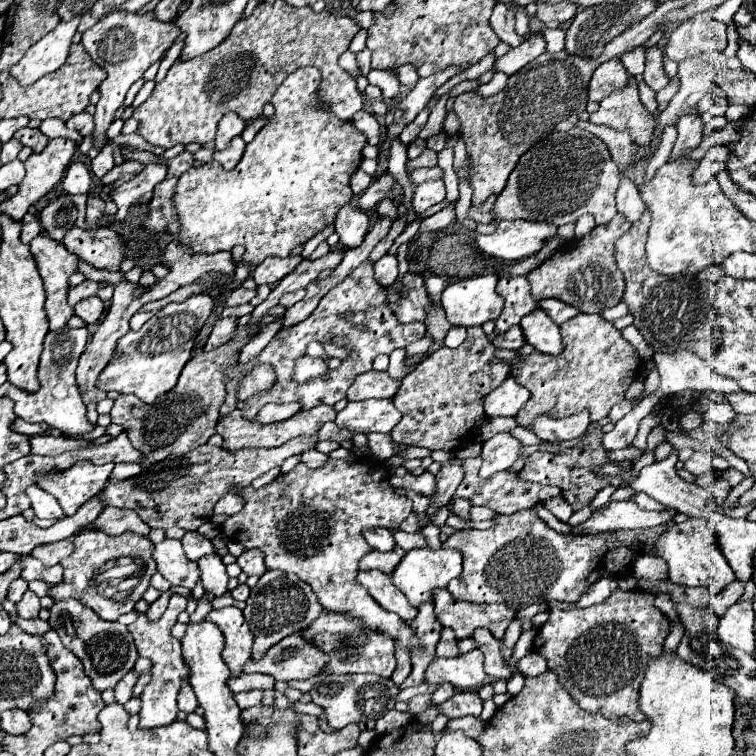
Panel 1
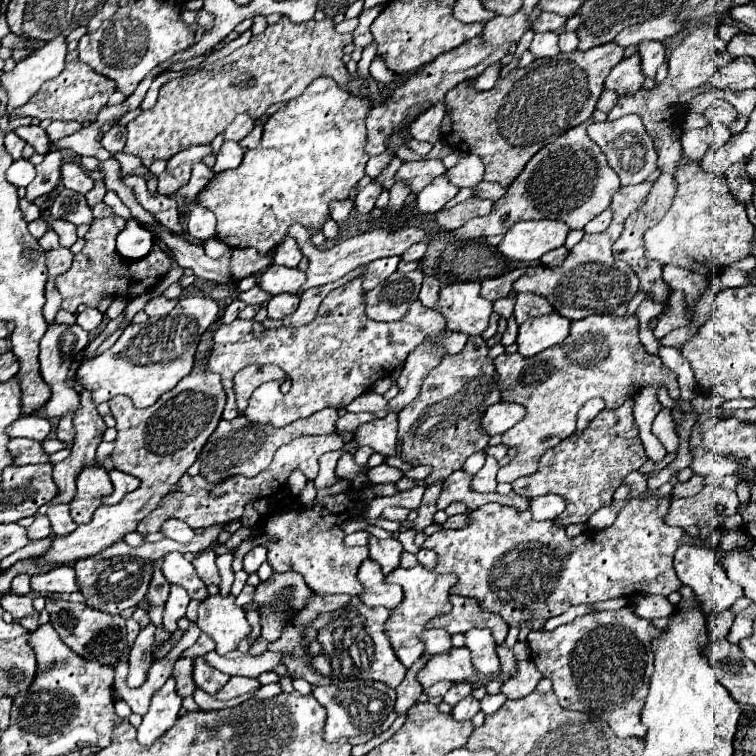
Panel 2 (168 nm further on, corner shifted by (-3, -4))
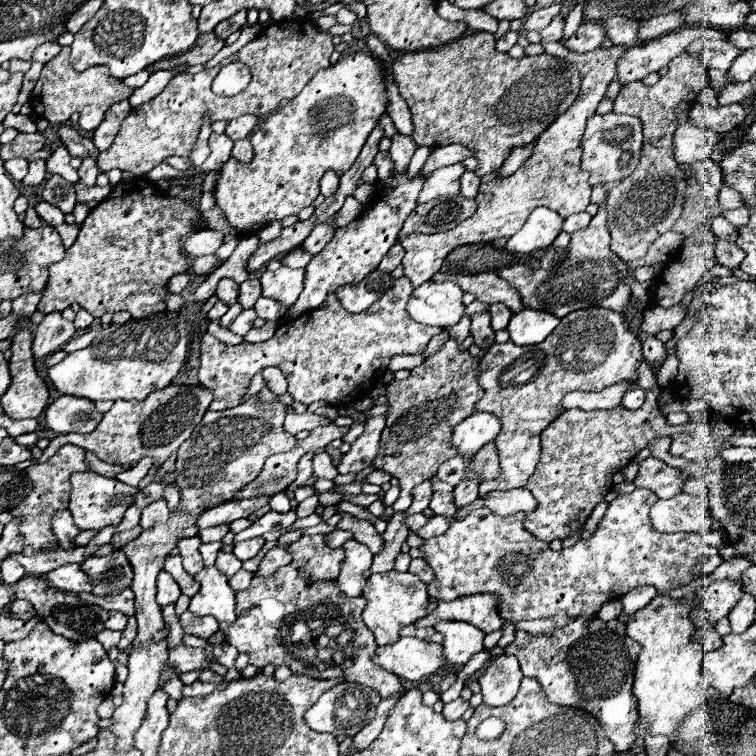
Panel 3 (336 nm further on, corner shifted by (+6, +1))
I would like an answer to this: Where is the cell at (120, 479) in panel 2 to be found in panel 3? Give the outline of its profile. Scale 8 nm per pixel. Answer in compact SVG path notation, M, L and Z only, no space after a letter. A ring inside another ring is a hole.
M143 458L135 468L117 474L117 480L125 482L125 484L129 484L129 486L139 486L139 482L147 476L147 472L151 470L151 466L153 466L153 460L151 460L151 458Z

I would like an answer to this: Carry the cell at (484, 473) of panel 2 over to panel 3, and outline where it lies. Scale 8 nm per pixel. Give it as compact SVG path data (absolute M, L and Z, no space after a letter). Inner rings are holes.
M471 480L471 482L459 482L455 486L455 506L457 508L465 508L471 502L475 502L479 498L479 480Z

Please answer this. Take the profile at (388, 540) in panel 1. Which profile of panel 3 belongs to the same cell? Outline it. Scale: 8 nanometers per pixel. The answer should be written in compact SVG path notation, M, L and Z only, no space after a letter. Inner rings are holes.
M335 528L333 532L325 534L323 538L325 538L325 544L327 544L329 548L341 548L341 546L345 544L345 540L349 540L349 532Z

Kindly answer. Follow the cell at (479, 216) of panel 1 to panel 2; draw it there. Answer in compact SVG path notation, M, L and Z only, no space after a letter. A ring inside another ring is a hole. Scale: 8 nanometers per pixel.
M466 199L464 203L452 207L452 209L444 209L444 211L438 211L436 213L436 221L440 227L444 229L460 229L466 221L474 219L474 217L482 217L482 215L488 215L492 211L492 205L494 201L488 201L488 199Z

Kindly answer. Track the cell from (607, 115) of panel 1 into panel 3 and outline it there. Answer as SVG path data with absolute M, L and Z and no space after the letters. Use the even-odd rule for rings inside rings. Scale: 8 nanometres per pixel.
M683 52L669 62L669 70L659 78L657 84L645 86L643 82L633 82L621 88L615 98L613 112L637 116L643 124L643 150L639 166L623 178L617 186L607 192L607 228L611 232L611 250L625 262L633 262L645 256L647 248L661 234L669 232L677 216L681 216L685 204L687 174L679 168L673 156L673 134L677 126L689 122L689 110L695 106L699 92L707 86L709 78L697 56Z

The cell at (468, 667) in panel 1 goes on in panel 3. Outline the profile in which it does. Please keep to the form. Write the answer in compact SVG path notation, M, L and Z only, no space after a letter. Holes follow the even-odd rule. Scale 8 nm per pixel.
M401 638L395 644L379 646L373 654L373 662L403 680L421 682L435 674L435 670L445 664L445 658L441 656L441 644L419 638Z

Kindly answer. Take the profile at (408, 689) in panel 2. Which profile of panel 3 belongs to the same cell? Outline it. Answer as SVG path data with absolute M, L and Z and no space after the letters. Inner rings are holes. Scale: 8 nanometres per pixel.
M399 692L397 696L391 696L391 698L381 700L381 704L377 706L375 718L373 718L357 736L353 736L353 742L351 742L351 750L353 750L353 752L365 750L365 748L379 736L379 732L381 732L381 728L383 728L383 724L385 724L385 720L387 720L387 712L393 708L395 700L399 700L401 694L403 694L403 692Z

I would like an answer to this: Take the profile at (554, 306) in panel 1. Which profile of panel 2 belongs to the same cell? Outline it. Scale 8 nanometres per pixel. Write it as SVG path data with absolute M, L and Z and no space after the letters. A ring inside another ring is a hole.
M518 293L516 307L514 307L514 319L518 325L522 325L528 317L540 317L552 313L554 307L546 301L546 297L538 297L534 293Z

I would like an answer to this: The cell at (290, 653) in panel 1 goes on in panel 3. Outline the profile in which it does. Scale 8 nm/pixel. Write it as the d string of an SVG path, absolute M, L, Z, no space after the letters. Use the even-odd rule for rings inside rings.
M175 646L169 650L169 666L177 672L189 672L189 670L197 670L197 668L207 668L209 662L205 660L203 648L189 648L189 646Z

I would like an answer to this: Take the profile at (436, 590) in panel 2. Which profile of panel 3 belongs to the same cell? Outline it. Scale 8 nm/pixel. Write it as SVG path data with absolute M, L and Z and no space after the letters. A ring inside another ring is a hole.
M397 570L369 576L363 598L367 600L367 606L363 610L363 622L373 632L375 642L379 646L395 644L399 640L399 630L403 626L415 624L419 618L427 616L435 608L435 602L427 594L427 584L409 572L397 572Z

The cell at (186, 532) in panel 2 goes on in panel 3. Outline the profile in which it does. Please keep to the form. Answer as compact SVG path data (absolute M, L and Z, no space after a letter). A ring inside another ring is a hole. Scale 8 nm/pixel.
M165 498L149 504L143 512L141 512L141 526L143 528L151 528L155 522L159 520L169 520L169 508L167 508L167 502Z

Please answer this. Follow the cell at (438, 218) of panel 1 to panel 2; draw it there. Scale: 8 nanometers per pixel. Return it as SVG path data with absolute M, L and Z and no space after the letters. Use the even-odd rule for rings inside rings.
M420 241L420 243L414 243L414 245L402 255L402 259L404 259L404 261L420 261L420 259L424 257L424 253L426 253L426 243Z

